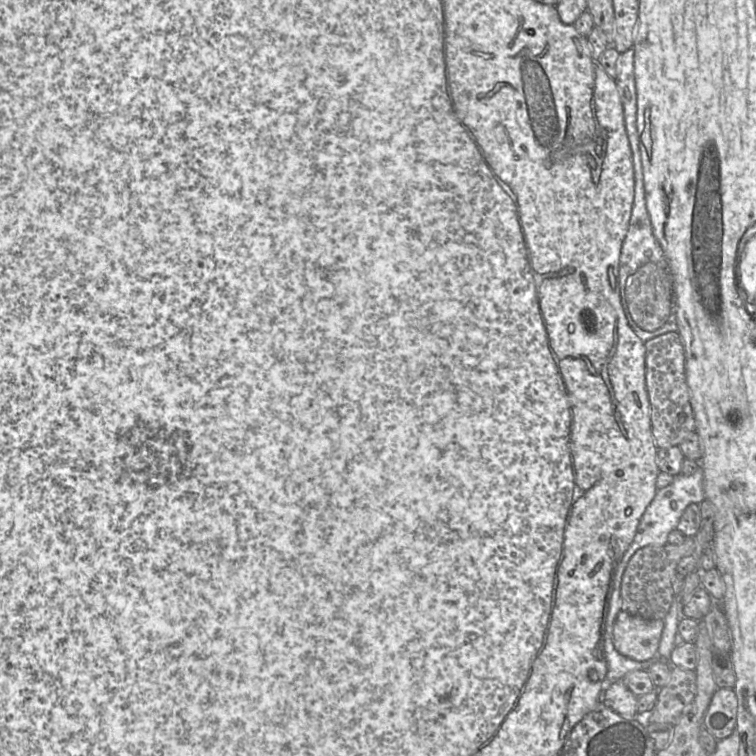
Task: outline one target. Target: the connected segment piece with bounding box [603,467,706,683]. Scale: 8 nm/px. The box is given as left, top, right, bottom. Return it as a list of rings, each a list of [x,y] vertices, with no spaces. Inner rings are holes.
[[[700,467],[693,474],[674,476],[674,480],[668,486],[656,491],[652,501],[642,514],[635,535],[616,567],[611,591],[608,597],[603,639],[603,650],[607,663],[607,683],[621,681],[629,672],[635,670],[647,670],[655,661],[664,660],[660,657],[656,657],[648,661],[636,661],[620,654],[615,649],[613,642],[613,624],[620,611],[628,612],[631,615],[646,620],[664,620],[675,598],[672,583],[675,575],[677,574],[677,565],[683,557],[693,554],[696,547],[696,540],[694,537],[686,537],[680,544],[669,544],[668,535],[671,531],[677,529],[679,520],[686,507],[690,504],[699,504],[705,498],[704,474]]]

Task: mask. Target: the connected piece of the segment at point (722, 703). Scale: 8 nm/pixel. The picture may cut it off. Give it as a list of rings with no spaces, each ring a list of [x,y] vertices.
[[[718,688],[703,718],[705,728],[717,740],[729,737],[737,727],[738,700],[732,688]]]

